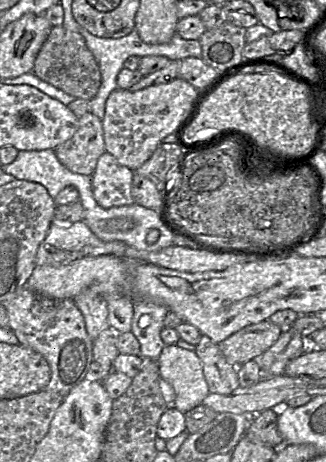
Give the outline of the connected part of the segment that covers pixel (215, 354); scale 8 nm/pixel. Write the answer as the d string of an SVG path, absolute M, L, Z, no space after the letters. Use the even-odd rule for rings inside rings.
M201 336L195 346L195 353L201 360L210 393L227 395L240 387L237 367L226 360L218 344L208 336Z

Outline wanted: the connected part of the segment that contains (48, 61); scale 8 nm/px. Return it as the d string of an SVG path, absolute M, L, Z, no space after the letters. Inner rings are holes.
M63 25L52 27L36 57L32 72L44 82L87 102L96 96L101 85L99 65L85 39Z

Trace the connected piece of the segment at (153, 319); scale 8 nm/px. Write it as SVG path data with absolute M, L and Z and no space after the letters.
M134 300L131 332L140 343L143 359L157 360L166 344L160 336L168 309L151 301Z

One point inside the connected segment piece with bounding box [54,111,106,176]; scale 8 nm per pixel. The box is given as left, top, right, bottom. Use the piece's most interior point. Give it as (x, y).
(79, 154)

